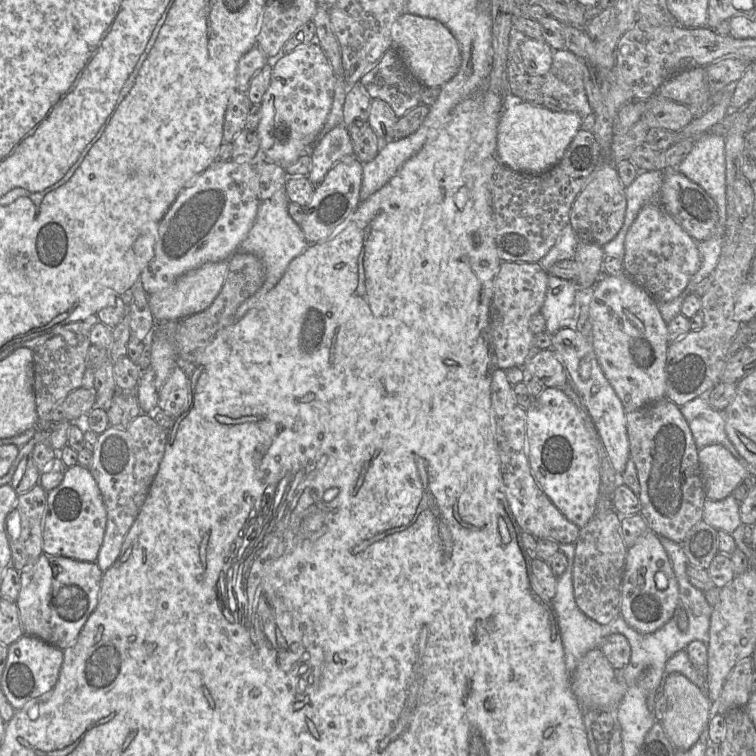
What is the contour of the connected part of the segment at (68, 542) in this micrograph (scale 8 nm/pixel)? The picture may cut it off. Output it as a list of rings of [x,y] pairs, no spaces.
[[[79,464],[68,467],[61,483],[47,493],[47,507],[43,523],[43,552],[79,561],[96,562],[107,523],[107,512],[101,491],[88,468]]]

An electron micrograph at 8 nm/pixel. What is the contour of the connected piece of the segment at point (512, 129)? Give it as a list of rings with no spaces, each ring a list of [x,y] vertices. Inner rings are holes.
[[[521,99],[503,109],[497,130],[496,156],[506,166],[523,174],[541,174],[554,167],[580,130],[583,119],[576,112],[552,111]]]

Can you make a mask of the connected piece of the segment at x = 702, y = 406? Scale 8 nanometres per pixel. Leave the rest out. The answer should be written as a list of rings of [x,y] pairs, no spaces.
[[[705,396],[681,405],[680,411],[687,421],[698,449],[711,444],[721,444],[745,467],[748,462],[738,453],[725,432],[725,414],[710,406]]]

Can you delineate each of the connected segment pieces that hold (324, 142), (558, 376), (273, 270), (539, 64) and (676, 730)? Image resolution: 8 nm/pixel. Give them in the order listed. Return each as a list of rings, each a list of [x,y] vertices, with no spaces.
[[[339,124],[319,137],[310,151],[311,165],[308,178],[314,186],[319,185],[329,169],[346,156],[354,156],[350,133],[344,124]]]
[[[552,349],[531,353],[523,365],[528,378],[539,379],[547,388],[565,387],[569,383],[565,368]]]
[[[286,185],[278,189],[271,198],[261,201],[254,223],[239,246],[239,252],[253,254],[262,262],[265,270],[265,280],[257,292],[237,308],[234,315],[235,320],[239,320],[251,305],[260,301],[272,286],[276,286],[290,262],[310,245],[301,227],[292,219],[288,212],[289,202],[290,200],[286,194]]]
[[[523,39],[519,43],[519,52],[528,75],[544,76],[549,72],[553,61],[553,50],[544,41]]]
[[[673,672],[666,677],[663,692],[667,698],[667,709],[660,722],[667,737],[676,750],[688,750],[706,730],[713,714],[713,704],[705,690],[701,690],[681,673]]]

